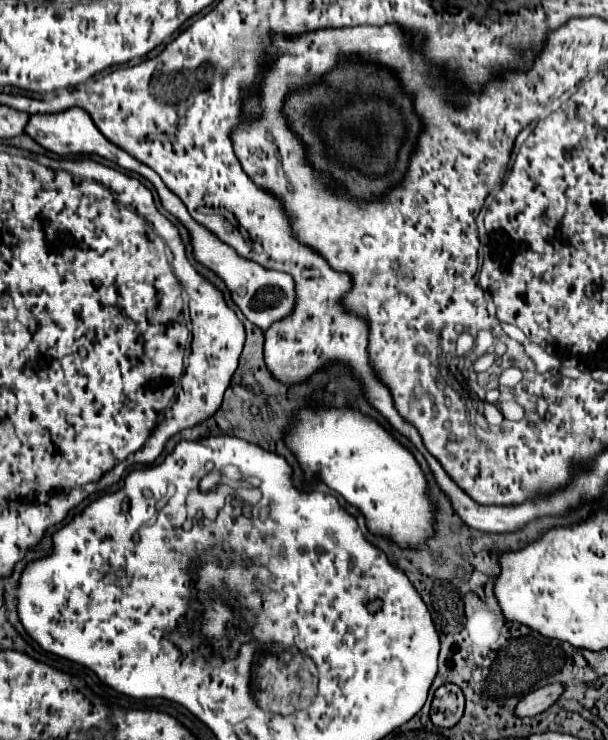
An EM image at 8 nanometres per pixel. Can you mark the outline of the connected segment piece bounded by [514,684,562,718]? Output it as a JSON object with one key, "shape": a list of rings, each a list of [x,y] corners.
{"shape":[[[552,684],[552,686],[544,686],[542,690],[534,690],[518,702],[518,706],[514,708],[514,716],[516,718],[536,716],[536,714],[544,712],[548,706],[552,706],[560,694],[562,694],[560,684]]]}

